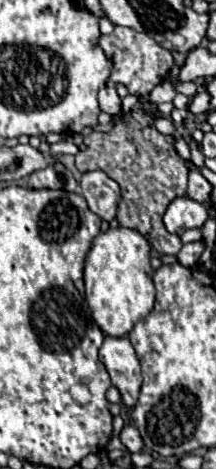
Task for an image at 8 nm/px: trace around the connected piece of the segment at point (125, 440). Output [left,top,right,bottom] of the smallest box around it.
[119,423,141,453]

